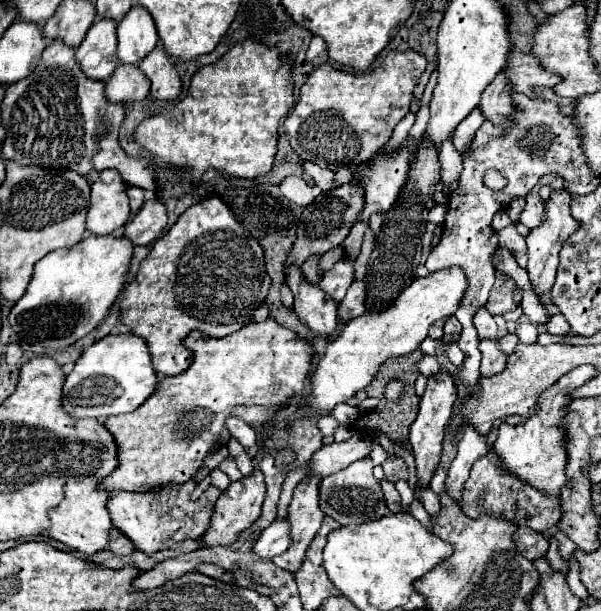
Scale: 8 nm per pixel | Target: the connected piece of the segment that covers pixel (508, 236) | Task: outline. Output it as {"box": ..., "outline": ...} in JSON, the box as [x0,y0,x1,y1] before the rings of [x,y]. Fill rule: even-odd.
{"box":[498,224,528,268],"outline":[[[514,224],[508,226],[508,228],[502,228],[498,232],[498,246],[510,250],[520,267],[526,268],[526,260],[528,260],[528,256],[526,256],[526,240],[524,240],[524,236],[520,236],[516,232]]]}

